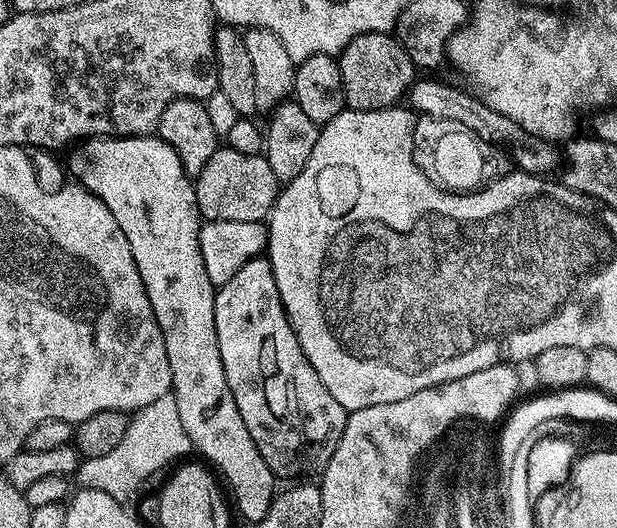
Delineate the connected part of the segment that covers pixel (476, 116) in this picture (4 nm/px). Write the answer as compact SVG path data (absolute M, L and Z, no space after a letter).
M421 79L409 88L407 92L407 103L417 115L430 115L436 119L446 119L447 121L457 121L463 125L463 129L470 136L472 134L477 139L482 139L485 143L494 143L497 147L506 147L515 158L518 159L520 170L526 173L545 173L555 163L555 155L546 142L538 141L534 136L527 135L511 117L503 117L495 109L491 109L480 97L474 94L460 91L457 87L452 87L449 83L440 83L437 79Z

